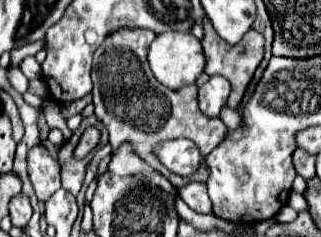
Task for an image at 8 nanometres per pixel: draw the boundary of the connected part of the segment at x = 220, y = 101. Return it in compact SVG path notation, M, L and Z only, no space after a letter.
M213 76L205 86L199 88L199 108L205 116L217 118L227 106L231 86L223 76Z

